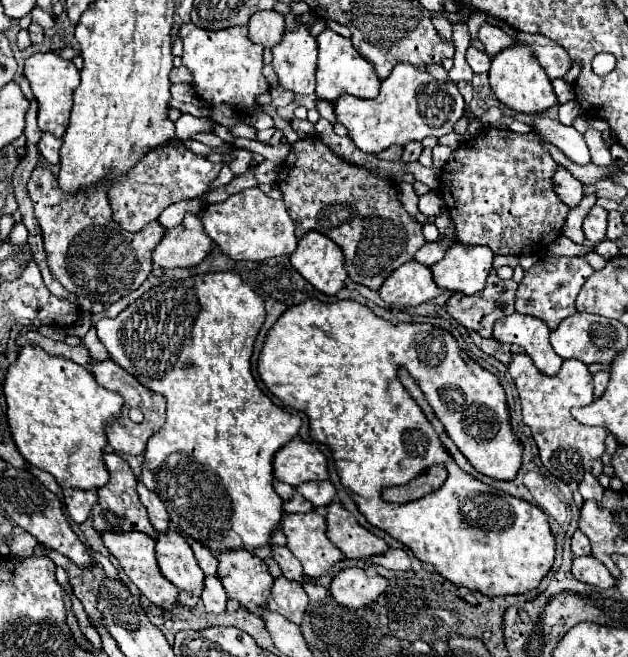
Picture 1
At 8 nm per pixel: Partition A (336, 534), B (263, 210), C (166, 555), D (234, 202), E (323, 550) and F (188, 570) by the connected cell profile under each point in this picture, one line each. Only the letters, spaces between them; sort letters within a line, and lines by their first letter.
A
B D
C F
E

